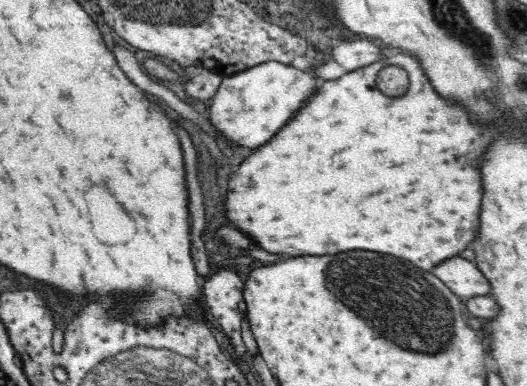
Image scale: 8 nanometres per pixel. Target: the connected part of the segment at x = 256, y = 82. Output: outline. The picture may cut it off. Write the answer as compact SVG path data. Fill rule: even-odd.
M269 61L245 72L222 77L204 112L207 124L217 136L216 141L225 142L229 148L257 148L267 142L315 88L311 73L299 71L292 65Z

